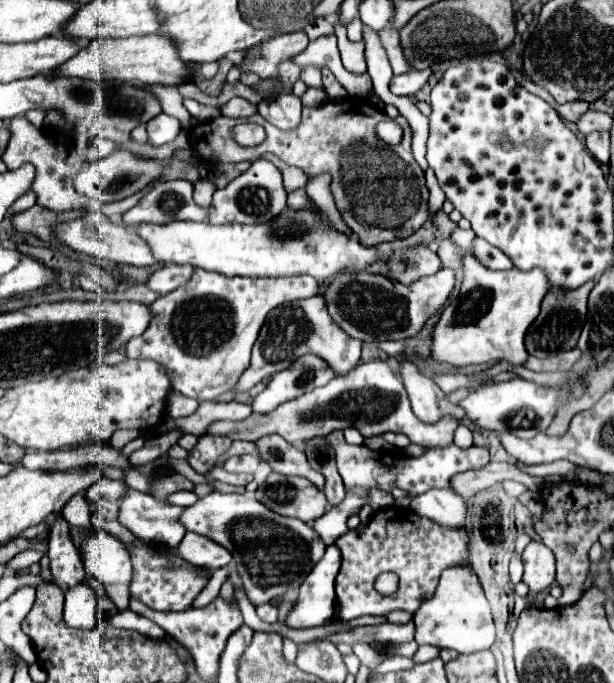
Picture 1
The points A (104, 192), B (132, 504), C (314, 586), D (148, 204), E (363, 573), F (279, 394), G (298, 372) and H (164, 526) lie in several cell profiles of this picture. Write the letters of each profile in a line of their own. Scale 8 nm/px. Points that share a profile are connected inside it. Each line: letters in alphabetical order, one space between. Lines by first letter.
A
B H
C
D
E
F G

